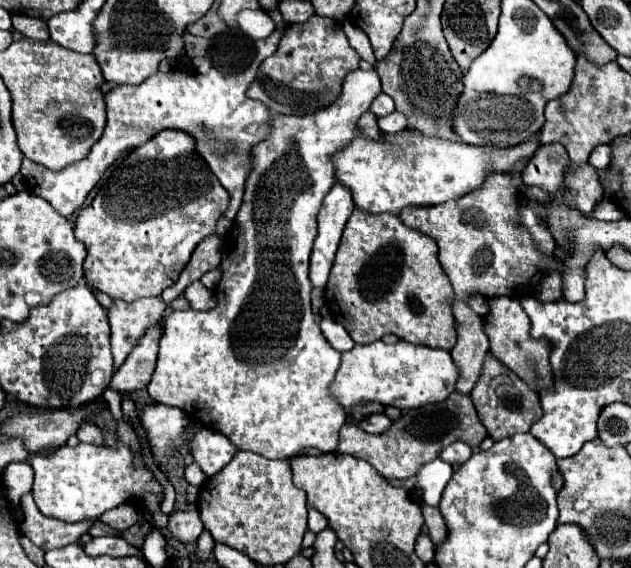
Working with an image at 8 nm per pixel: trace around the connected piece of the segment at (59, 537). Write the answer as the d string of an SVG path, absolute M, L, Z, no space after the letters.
M31 493L21 497L21 507L25 511L25 519L21 523L21 533L45 551L79 541L79 537L83 533L87 533L89 527L93 525L93 521L63 523L59 519L49 519L49 517L41 515L39 509L35 507Z

